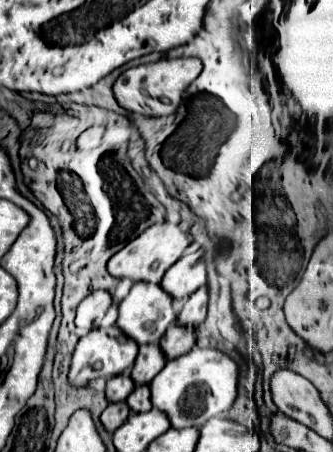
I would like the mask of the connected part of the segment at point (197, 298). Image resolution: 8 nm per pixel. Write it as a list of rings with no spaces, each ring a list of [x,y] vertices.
[[[207,285],[199,287],[183,305],[181,315],[179,315],[179,323],[181,325],[193,325],[199,327],[205,321],[205,313],[207,313],[207,301],[209,301],[209,293],[207,293]]]

